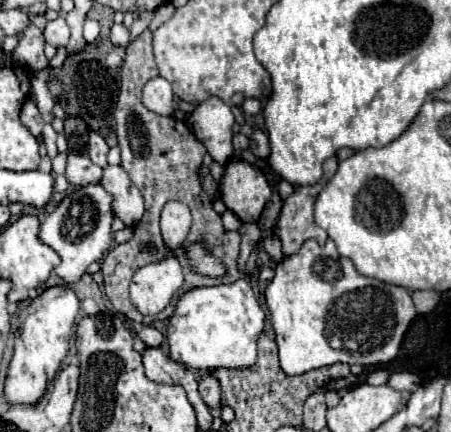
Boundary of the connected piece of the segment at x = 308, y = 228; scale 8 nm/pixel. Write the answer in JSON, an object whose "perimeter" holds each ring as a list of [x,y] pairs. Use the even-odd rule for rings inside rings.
{"perimeter":[[[319,182],[313,186],[295,188],[293,196],[289,196],[283,202],[283,210],[277,224],[277,234],[283,240],[283,252],[287,252],[287,256],[299,252],[303,242],[309,238],[317,240],[319,244],[323,244],[329,238],[327,232],[323,232],[313,222],[313,204],[321,188],[323,186]]]}

